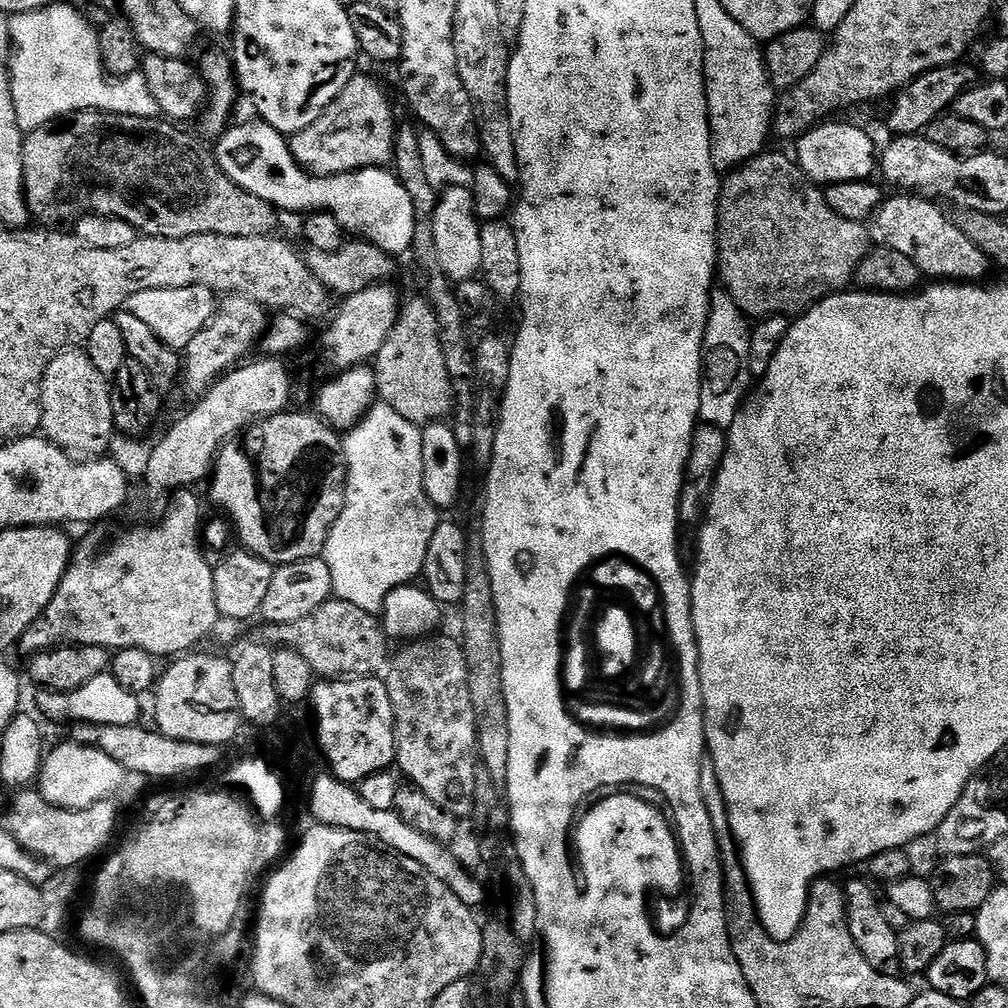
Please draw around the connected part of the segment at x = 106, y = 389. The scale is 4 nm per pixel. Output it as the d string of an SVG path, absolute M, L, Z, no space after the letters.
M73 346L57 356L44 371L44 380L40 384L40 427L43 435L69 454L77 454L84 458L100 458L112 444L112 436L116 432L114 410L112 409L112 390L109 381L98 370L94 370L94 362L90 362L87 351Z

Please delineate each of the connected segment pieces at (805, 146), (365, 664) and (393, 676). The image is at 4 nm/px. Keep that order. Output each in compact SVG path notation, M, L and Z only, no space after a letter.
M836 122L821 123L799 137L795 145L796 152L794 151L796 163L817 186L868 180L871 172L875 173L878 168L878 148L876 152L875 142L862 129L855 128L852 124L832 123Z
M335 598L328 599L318 606L318 610L306 614L306 618L298 618L298 622L268 624L266 630L269 645L298 650L298 654L310 662L313 673L320 678L370 676L379 673L379 668L385 667L390 656L390 640L381 621L373 613Z
M427 636L405 645L391 661L384 681L395 716L396 764L435 805L458 818L469 817L473 810L478 771L477 730L474 707L467 682L467 666L461 643L454 637Z

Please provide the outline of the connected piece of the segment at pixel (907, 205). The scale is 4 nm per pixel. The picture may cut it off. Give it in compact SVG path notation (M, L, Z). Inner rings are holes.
M914 194L889 197L871 221L869 232L877 247L897 250L918 266L923 277L942 282L980 282L992 270L992 263L955 221L938 208L935 201Z

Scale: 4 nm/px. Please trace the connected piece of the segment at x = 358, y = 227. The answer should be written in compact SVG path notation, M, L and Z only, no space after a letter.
M240 124L229 127L215 141L216 166L237 187L262 198L262 202L284 212L333 216L349 237L381 248L393 258L407 253L414 238L414 202L387 167L363 168L337 176L314 176L304 171L292 156L289 141L269 124Z

